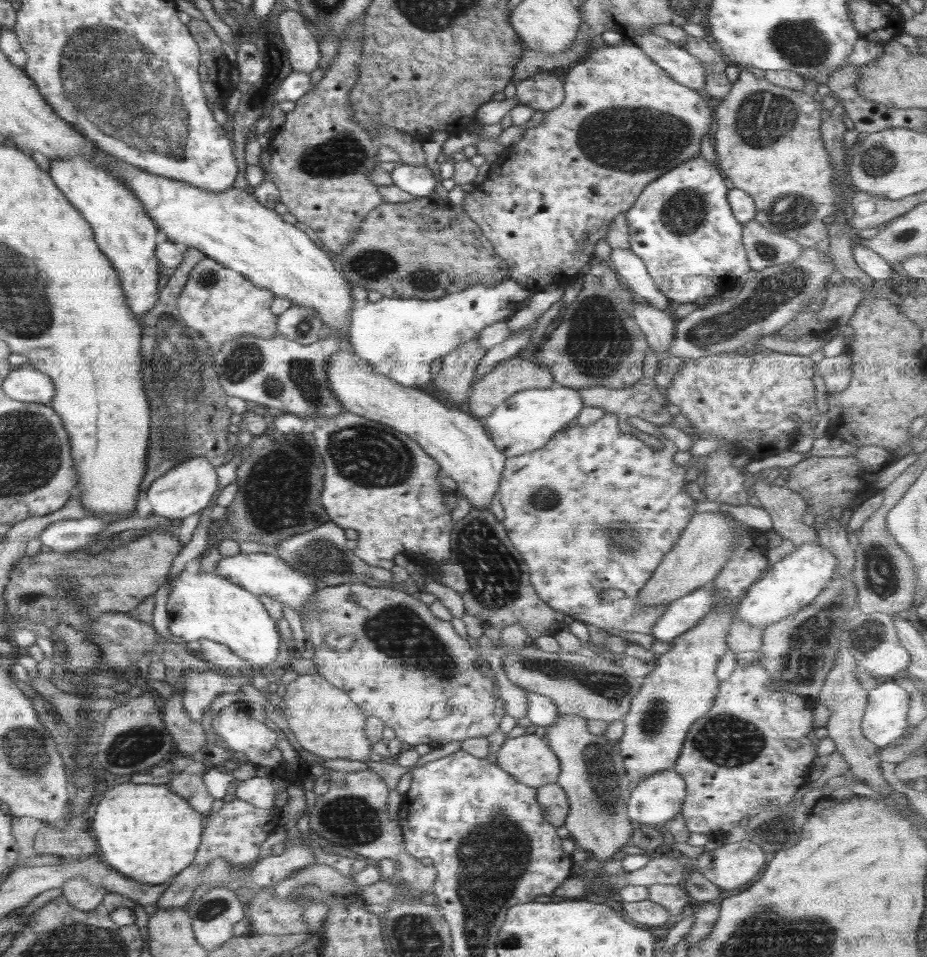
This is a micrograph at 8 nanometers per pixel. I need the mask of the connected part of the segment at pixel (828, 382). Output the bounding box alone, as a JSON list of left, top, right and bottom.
[816,354,853,392]

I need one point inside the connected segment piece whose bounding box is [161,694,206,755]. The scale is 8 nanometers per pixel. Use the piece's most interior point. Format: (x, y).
(188, 735)

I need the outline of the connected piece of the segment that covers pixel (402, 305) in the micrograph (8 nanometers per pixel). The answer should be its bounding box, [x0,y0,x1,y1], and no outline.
[347,279,532,392]

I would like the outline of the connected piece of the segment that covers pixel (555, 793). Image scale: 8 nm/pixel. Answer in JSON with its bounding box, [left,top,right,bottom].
[537,782,570,828]

